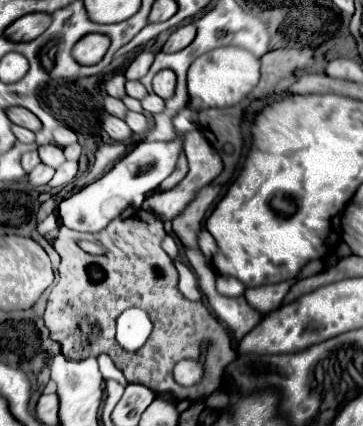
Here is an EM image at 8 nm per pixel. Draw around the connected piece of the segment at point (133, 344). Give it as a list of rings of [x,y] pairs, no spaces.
[[[126,309],[116,321],[116,341],[126,351],[138,351],[152,333],[152,323],[146,311]]]

